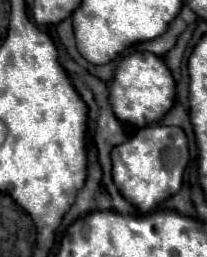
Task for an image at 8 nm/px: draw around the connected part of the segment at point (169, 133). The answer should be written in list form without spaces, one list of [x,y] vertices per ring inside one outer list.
[[[148,125],[140,129],[132,139],[112,149],[112,175],[114,183],[132,205],[142,213],[156,209],[162,201],[178,193],[182,185],[182,173],[188,163],[186,135],[178,127]]]

